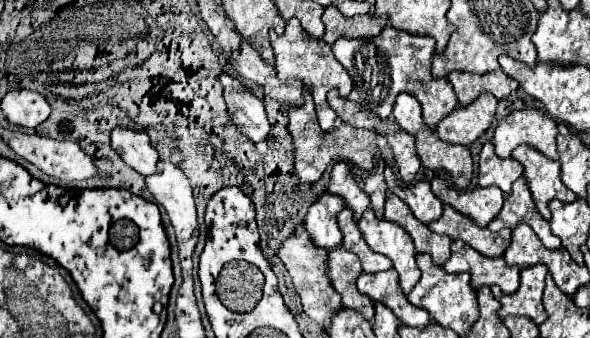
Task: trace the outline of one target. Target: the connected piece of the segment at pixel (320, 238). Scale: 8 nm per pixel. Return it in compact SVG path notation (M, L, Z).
M323 192L311 206L305 216L305 228L309 230L315 246L331 250L331 246L341 244L341 230L337 226L337 214L345 206L341 196Z

